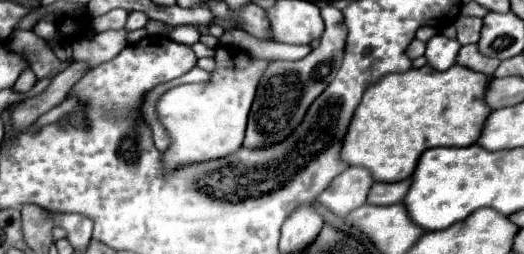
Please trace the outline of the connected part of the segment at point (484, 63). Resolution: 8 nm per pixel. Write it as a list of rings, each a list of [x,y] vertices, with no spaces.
[[[467,44],[467,46],[461,46],[459,54],[457,54],[457,64],[461,66],[467,66],[475,72],[481,72],[481,74],[487,74],[487,76],[493,76],[495,68],[501,64],[499,60],[495,58],[487,58],[487,56],[481,56],[477,52],[477,44]]]

